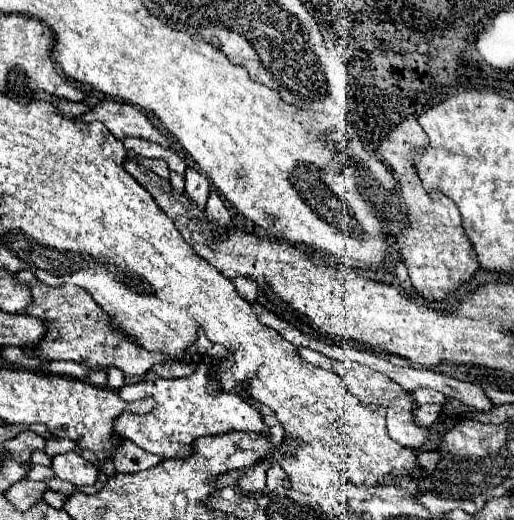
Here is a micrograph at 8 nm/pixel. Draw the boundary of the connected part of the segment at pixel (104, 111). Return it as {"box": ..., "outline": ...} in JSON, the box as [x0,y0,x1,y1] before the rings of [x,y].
{"box":[82,100,170,148],"outline":[[[104,100],[96,108],[86,112],[82,116],[82,120],[86,120],[86,122],[100,120],[118,140],[122,140],[126,136],[136,136],[136,138],[156,142],[162,148],[170,148],[170,140],[162,134],[162,130],[152,124],[152,120],[146,116],[146,112],[142,112],[138,106],[132,106],[132,104]]]}

